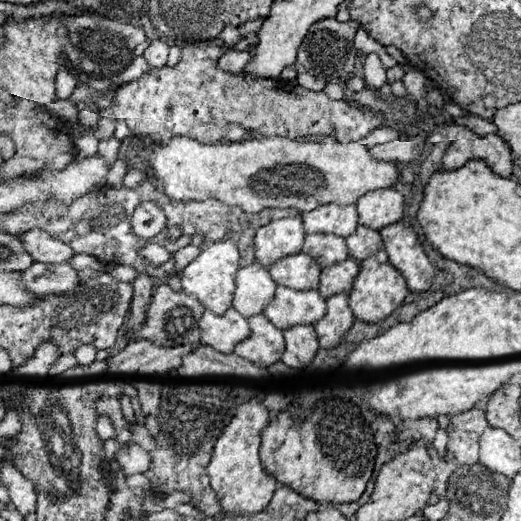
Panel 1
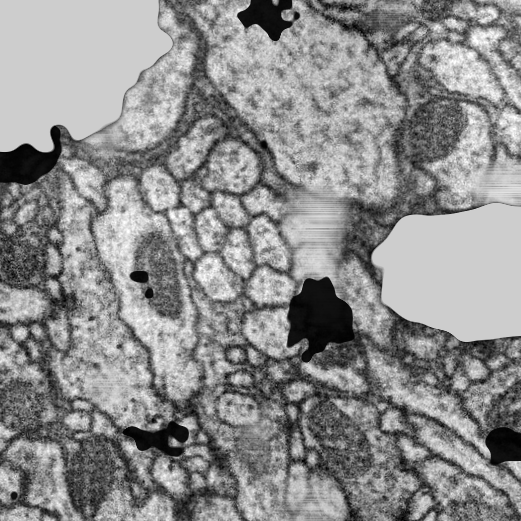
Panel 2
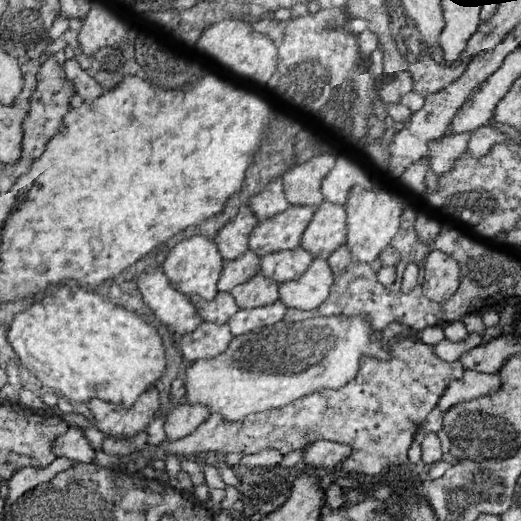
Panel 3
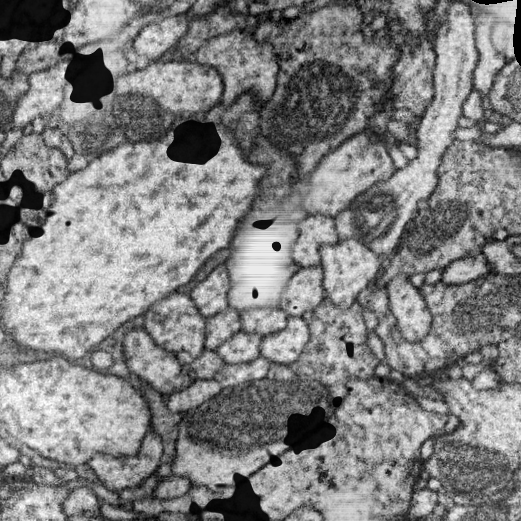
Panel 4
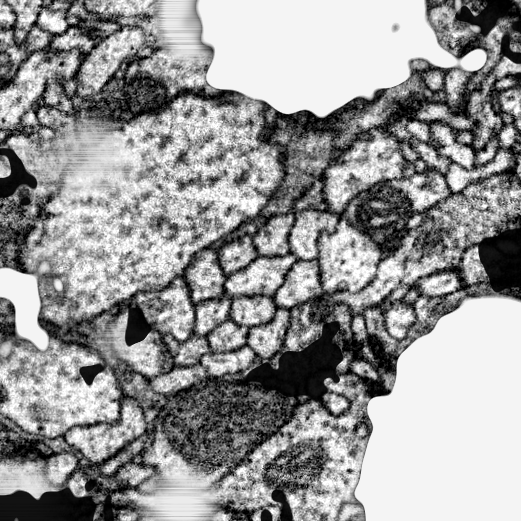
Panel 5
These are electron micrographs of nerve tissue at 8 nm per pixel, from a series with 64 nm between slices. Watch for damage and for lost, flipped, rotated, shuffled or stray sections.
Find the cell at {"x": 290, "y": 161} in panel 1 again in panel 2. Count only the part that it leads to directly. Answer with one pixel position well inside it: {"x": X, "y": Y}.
{"x": 139, "y": 256}

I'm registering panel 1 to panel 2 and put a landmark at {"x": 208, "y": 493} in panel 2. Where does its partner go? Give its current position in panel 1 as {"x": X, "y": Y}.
{"x": 74, "y": 159}

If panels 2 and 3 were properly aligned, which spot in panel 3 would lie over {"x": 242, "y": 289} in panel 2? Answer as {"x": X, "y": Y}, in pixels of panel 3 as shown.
{"x": 321, "y": 261}

